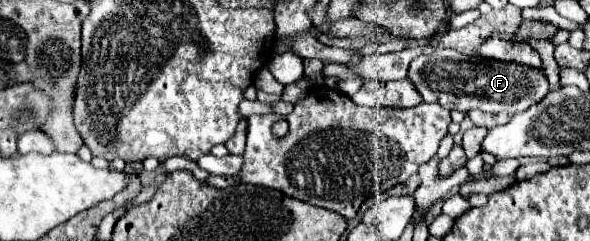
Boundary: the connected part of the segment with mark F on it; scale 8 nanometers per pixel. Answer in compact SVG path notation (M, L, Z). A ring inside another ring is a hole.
M434 49L432 53L416 57L410 63L408 79L414 83L416 91L422 95L422 99L426 103L440 103L442 107L456 109L462 113L468 113L470 109L480 109L486 113L504 111L508 115L516 115L516 113L522 113L526 107L542 101L548 93L548 79L544 77L542 71L534 71L534 69L518 65L518 63L502 63L502 61L480 59L476 55L464 55L454 49Z

